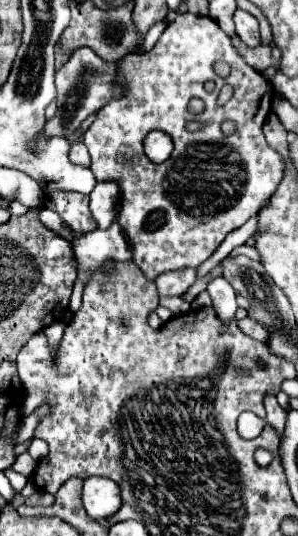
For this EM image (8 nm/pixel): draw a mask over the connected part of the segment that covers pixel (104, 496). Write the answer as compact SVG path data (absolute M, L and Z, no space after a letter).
M91 476L83 480L83 506L93 520L103 520L115 514L121 506L119 486L101 476Z

